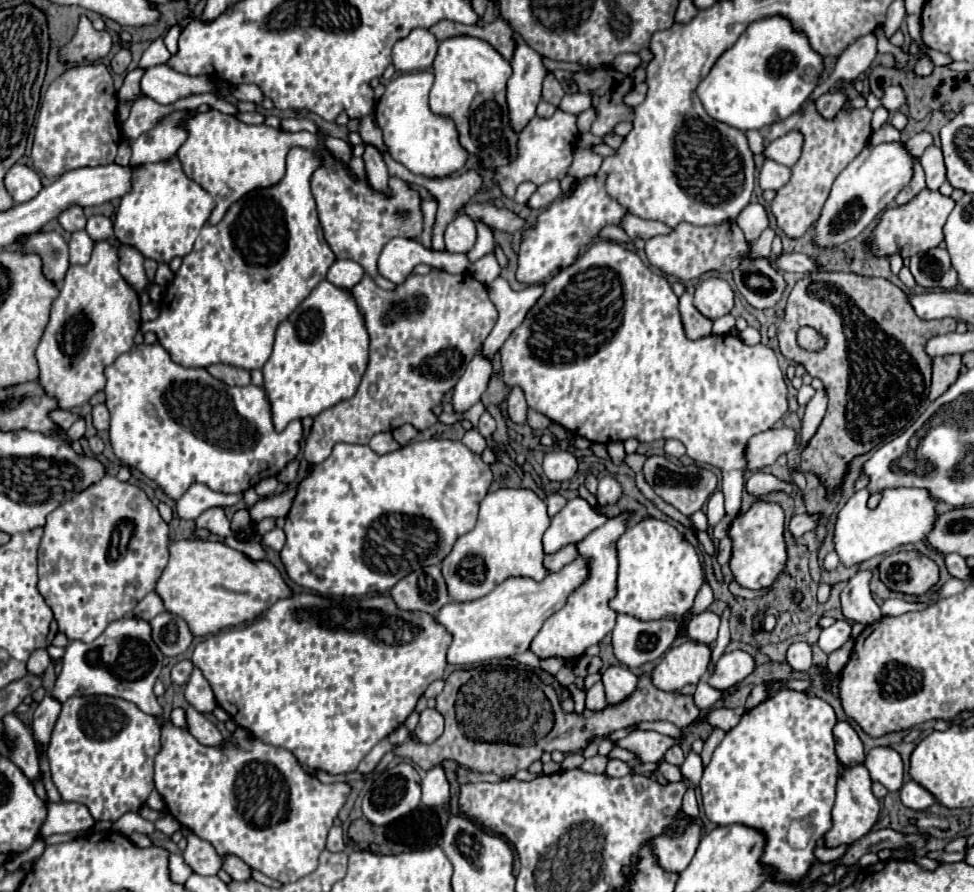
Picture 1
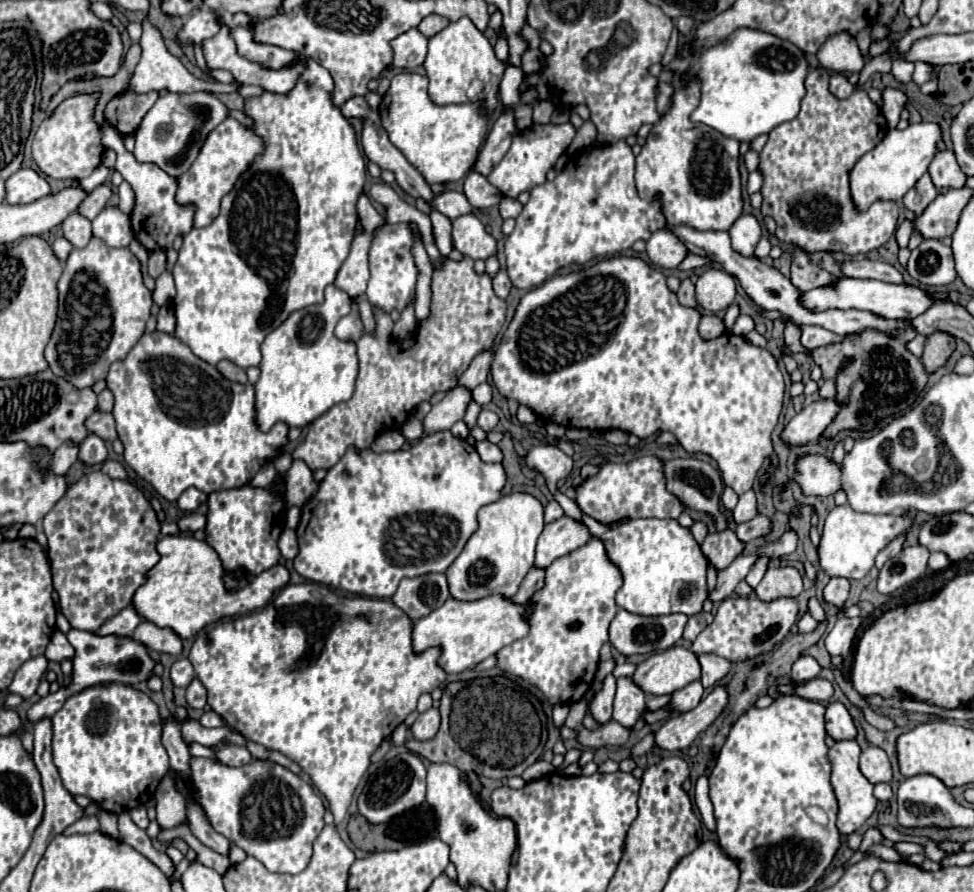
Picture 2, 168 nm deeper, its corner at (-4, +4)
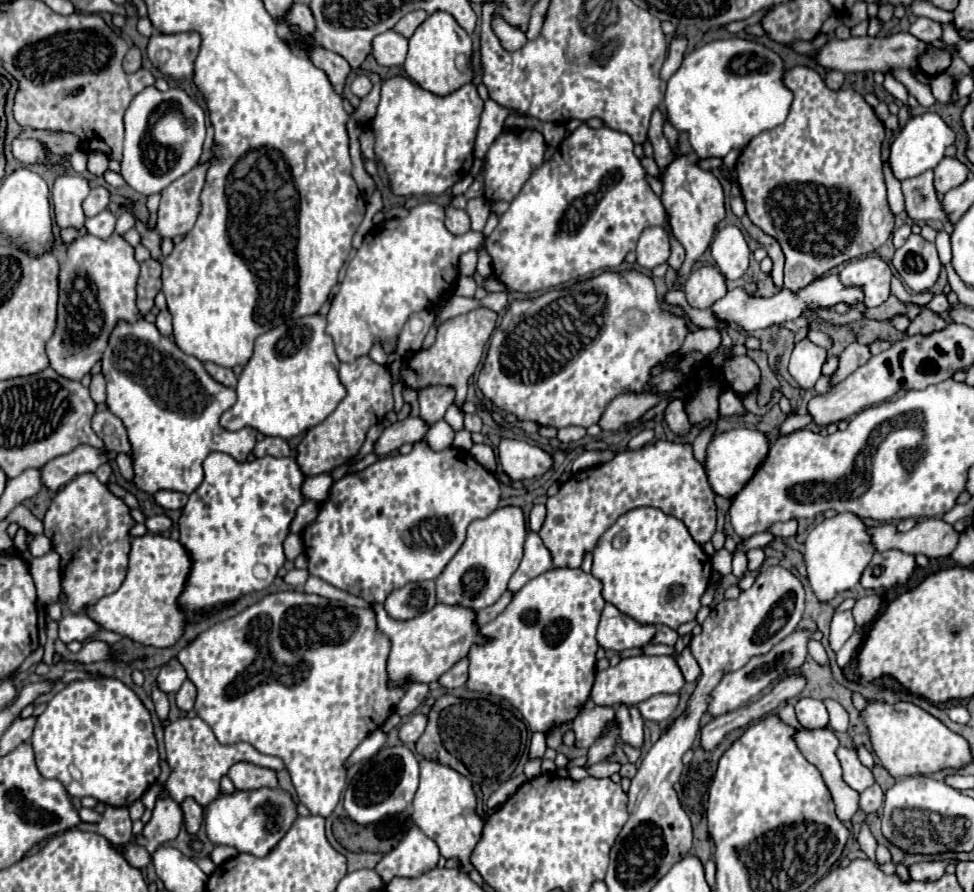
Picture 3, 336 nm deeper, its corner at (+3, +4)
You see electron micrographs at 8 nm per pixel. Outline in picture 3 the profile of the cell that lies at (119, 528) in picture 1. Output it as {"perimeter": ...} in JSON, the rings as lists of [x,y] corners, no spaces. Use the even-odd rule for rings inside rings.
{"perimeter":[[[82,473],[64,485],[52,499],[44,515],[44,535],[60,555],[60,583],[64,601],[72,613],[84,605],[116,593],[128,573],[128,549],[132,547],[130,529],[134,519],[130,507],[116,497],[94,473]]]}

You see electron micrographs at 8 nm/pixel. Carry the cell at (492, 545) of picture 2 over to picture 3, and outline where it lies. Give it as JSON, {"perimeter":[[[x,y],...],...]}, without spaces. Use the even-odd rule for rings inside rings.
{"perimeter":[[[498,507],[486,519],[476,519],[460,551],[436,579],[438,601],[446,605],[464,605],[480,611],[496,603],[508,589],[508,581],[520,565],[522,545],[526,539],[526,519],[520,507]]]}

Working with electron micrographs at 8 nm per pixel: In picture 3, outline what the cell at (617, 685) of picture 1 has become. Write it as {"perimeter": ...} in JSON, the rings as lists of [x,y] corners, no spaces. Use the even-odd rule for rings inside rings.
{"perimeter":[[[618,705],[616,721],[620,721],[620,739],[634,747],[642,747],[644,719],[640,717],[640,713],[636,713],[636,707],[634,705]]]}

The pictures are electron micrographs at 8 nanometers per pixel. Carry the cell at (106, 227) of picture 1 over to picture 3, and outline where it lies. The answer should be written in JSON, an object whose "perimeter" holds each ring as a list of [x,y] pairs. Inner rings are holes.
{"perimeter":[[[104,209],[102,213],[98,213],[96,217],[90,217],[86,219],[86,231],[94,237],[100,237],[100,239],[108,239],[112,233],[114,233],[114,227],[116,227],[116,217]]]}

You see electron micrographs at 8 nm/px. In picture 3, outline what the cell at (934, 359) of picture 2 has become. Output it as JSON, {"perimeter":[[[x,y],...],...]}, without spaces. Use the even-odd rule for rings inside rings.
{"perimeter":[[[924,309],[916,319],[912,319],[906,335],[912,337],[912,333],[934,333],[936,329],[944,329],[944,319],[934,315],[930,309]]]}

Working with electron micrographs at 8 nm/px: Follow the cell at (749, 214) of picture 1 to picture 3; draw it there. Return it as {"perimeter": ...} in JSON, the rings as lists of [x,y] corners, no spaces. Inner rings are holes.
{"perimeter":[[[728,225],[718,231],[712,243],[712,257],[726,279],[740,279],[748,269],[750,247],[736,225]]]}

